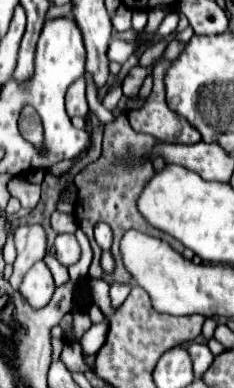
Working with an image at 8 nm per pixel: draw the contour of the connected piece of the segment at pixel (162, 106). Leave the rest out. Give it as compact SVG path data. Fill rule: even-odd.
M158 58L152 70L154 88L140 110L132 110L128 114L130 126L136 132L150 134L160 142L178 142L178 144L196 144L200 142L200 134L196 128L188 124L182 116L174 114L164 100L164 74L170 68L170 60Z

